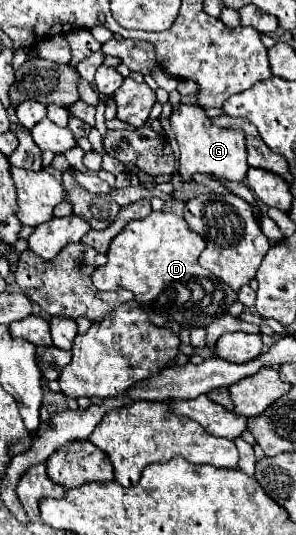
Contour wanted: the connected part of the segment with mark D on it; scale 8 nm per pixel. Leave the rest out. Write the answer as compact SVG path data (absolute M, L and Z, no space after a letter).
M151 212L143 220L131 220L113 238L107 264L99 266L91 280L97 290L131 290L155 326L167 326L173 332L207 326L213 318L229 310L237 294L199 266L197 258L203 250L203 238L189 230L181 216L173 212Z

